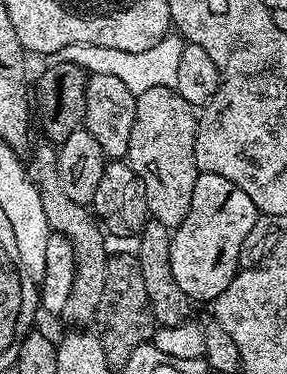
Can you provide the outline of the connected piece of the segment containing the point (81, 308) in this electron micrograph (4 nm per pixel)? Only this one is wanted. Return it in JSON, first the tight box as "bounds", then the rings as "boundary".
{"bounds":[31,144,110,328],"boundary":[[[53,144],[44,145],[34,145],[31,150],[33,162],[37,165],[37,170],[35,169],[35,181],[41,188],[43,213],[45,213],[49,221],[50,231],[63,235],[75,252],[75,280],[71,280],[71,293],[67,295],[67,305],[63,307],[63,312],[59,315],[59,318],[60,321],[70,322],[73,325],[70,327],[85,328],[88,327],[85,325],[89,321],[94,321],[97,309],[99,308],[99,300],[103,300],[103,287],[107,285],[107,264],[110,260],[110,254],[104,250],[106,231],[88,205],[71,200],[71,196],[67,196],[67,192],[63,192],[63,184],[59,184],[59,172],[57,171],[58,147]]]}

